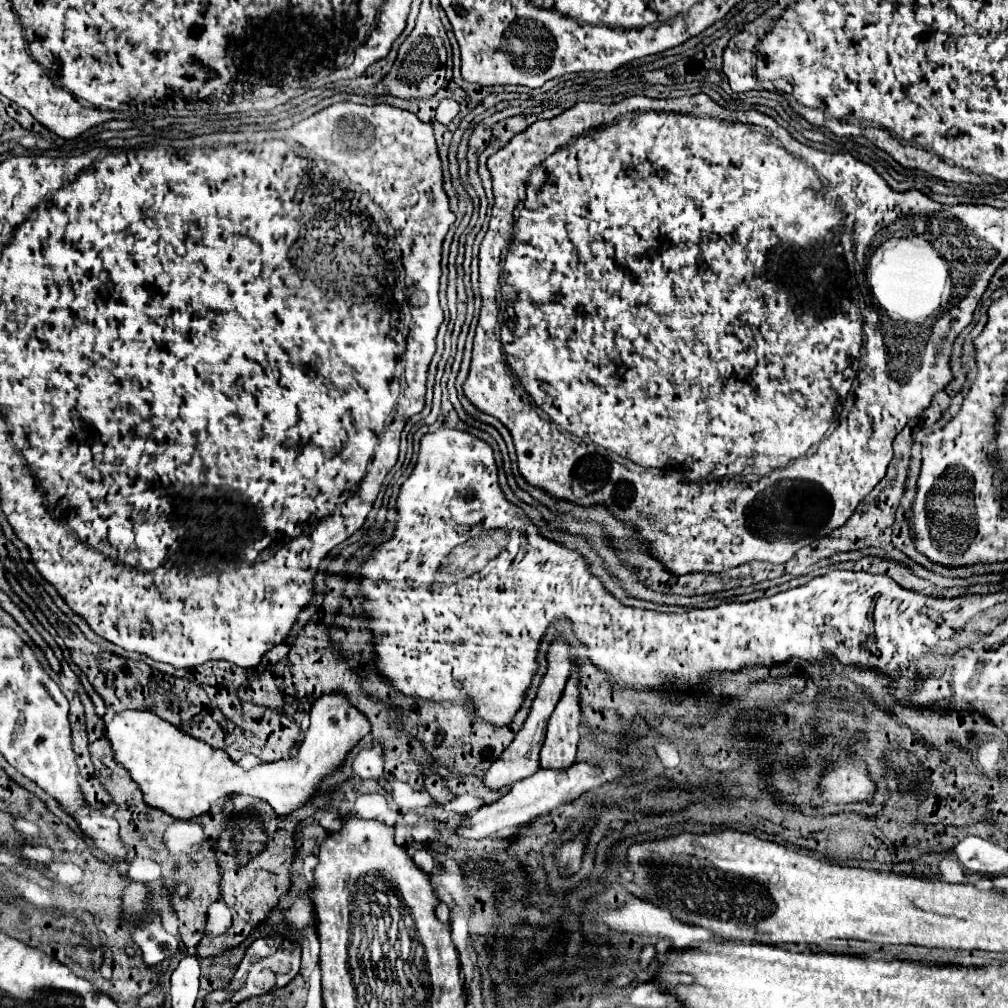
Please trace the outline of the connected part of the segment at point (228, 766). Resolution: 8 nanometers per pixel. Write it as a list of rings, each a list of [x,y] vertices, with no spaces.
[[[336,691],[336,695],[322,695],[320,699],[316,699],[312,703],[310,727],[306,729],[304,741],[302,741],[296,757],[274,761],[274,763],[260,763],[258,767],[254,767],[250,771],[244,771],[242,767],[238,767],[232,759],[228,759],[228,755],[224,755],[224,751],[216,751],[216,749],[208,747],[208,743],[204,743],[200,739],[192,739],[192,735],[188,735],[180,727],[152,715],[152,711],[136,711],[134,709],[134,711],[118,713],[118,715],[114,715],[112,721],[106,723],[104,735],[112,743],[116,761],[122,763],[130,771],[130,775],[136,783],[140,783],[144,801],[148,805],[162,809],[176,819],[194,819],[194,817],[208,813],[208,809],[212,807],[214,801],[234,797],[234,795],[248,795],[254,799],[262,799],[262,801],[270,803],[278,815],[290,815],[296,807],[304,805],[314,795],[318,783],[322,781],[324,775],[330,773],[330,769],[336,769],[338,765],[342,765],[348,751],[368,731],[370,731],[368,717],[364,717],[364,713],[358,711],[352,703],[348,703],[348,699],[344,699],[344,695],[340,695],[340,691]]]

